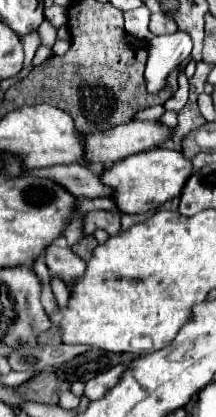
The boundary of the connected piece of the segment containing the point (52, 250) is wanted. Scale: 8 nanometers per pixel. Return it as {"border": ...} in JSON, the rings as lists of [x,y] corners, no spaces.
{"border":[[[50,244],[44,250],[44,260],[50,272],[62,276],[66,284],[72,284],[78,276],[84,274],[84,268],[86,268],[86,264],[68,246],[60,248],[56,244]]]}

